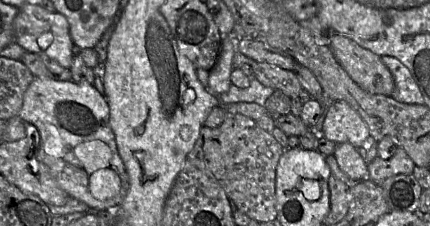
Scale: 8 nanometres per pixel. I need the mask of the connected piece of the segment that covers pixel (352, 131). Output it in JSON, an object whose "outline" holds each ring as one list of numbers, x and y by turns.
{"outline":[[341,100,329,102,326,107,323,137,336,144,349,143,355,148,364,146,371,139,368,126,350,104]]}

